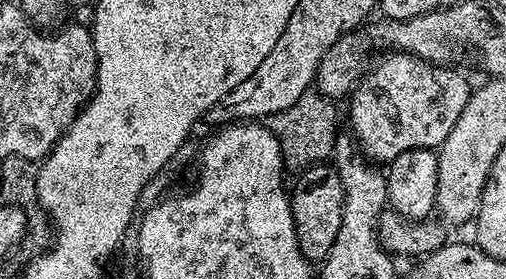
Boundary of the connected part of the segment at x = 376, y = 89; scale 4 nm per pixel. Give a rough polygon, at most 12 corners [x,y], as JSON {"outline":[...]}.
{"outline":[[390,50],[351,92],[374,165],[440,148],[472,95],[449,65]]}

